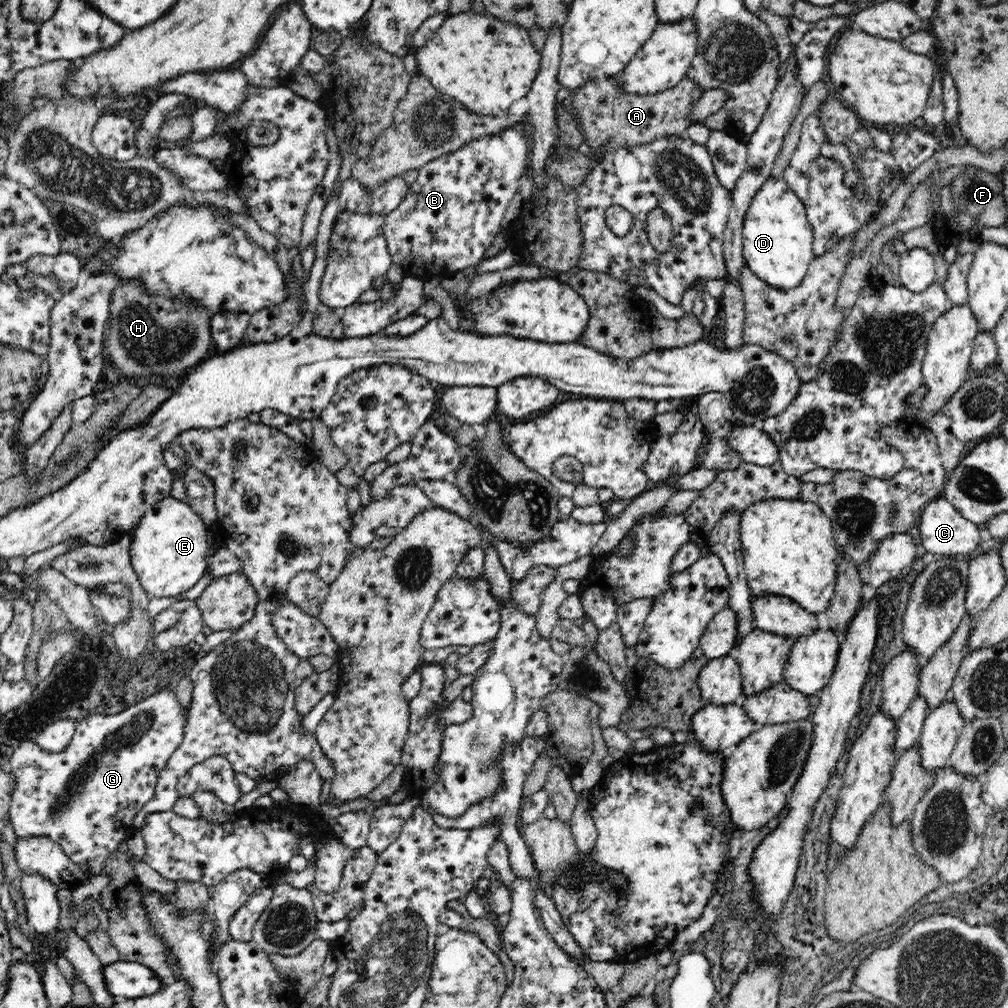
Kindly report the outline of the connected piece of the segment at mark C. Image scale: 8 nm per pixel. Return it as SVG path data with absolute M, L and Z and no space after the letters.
M943 496L934 499L928 506L924 508L920 523L915 533L919 543L930 554L939 554L942 557L954 558L970 554L976 550L978 542L980 542L980 530L974 523L965 520L953 507L950 501Z

